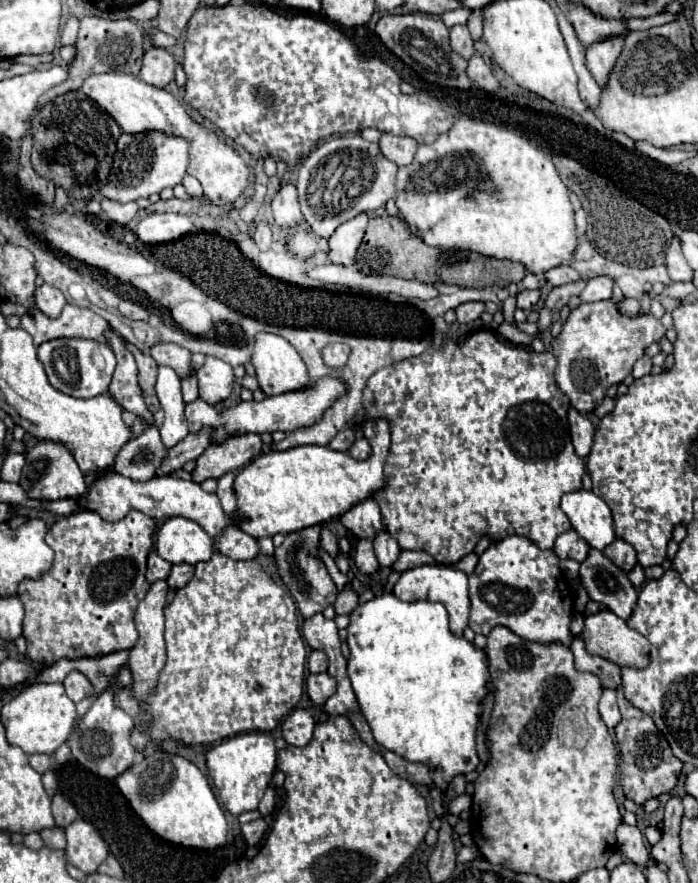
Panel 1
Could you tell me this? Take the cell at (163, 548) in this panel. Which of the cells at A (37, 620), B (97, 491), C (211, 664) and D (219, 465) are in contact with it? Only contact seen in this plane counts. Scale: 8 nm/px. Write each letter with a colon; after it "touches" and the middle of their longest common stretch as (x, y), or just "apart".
A: touches (153, 538)
B: touches (193, 522)
C: touches (206, 561)
D: apart

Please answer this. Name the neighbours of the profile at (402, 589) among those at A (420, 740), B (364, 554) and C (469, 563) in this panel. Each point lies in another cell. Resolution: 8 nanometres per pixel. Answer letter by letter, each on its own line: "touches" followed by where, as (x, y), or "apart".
A: touches (432, 601)
B: apart
C: touches (459, 570)

